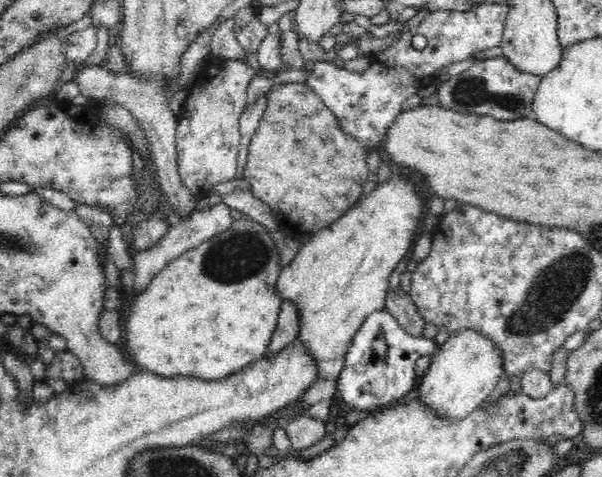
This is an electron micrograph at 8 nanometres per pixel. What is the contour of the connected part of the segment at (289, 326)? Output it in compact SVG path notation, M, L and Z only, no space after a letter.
M293 302L283 303L265 356L277 355L279 351L283 351L289 343L293 343L297 339L298 316L299 312L293 306Z

